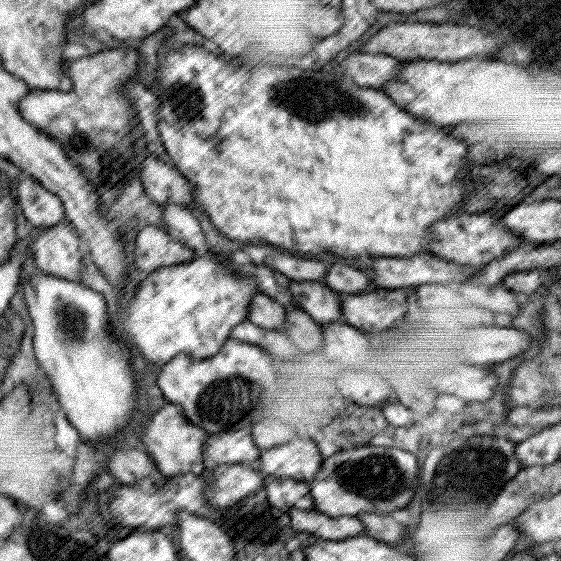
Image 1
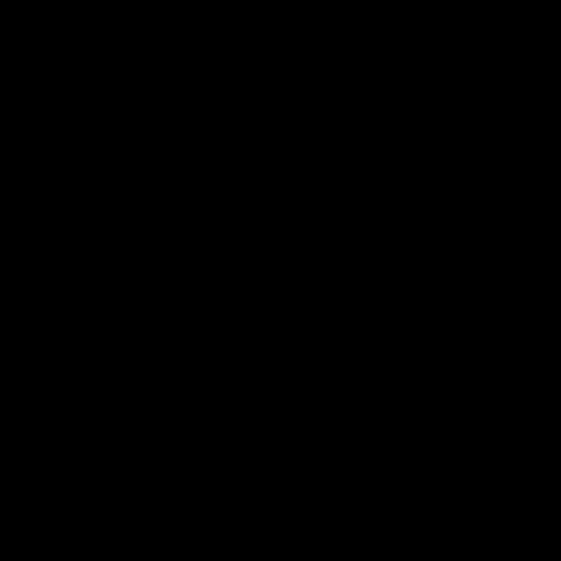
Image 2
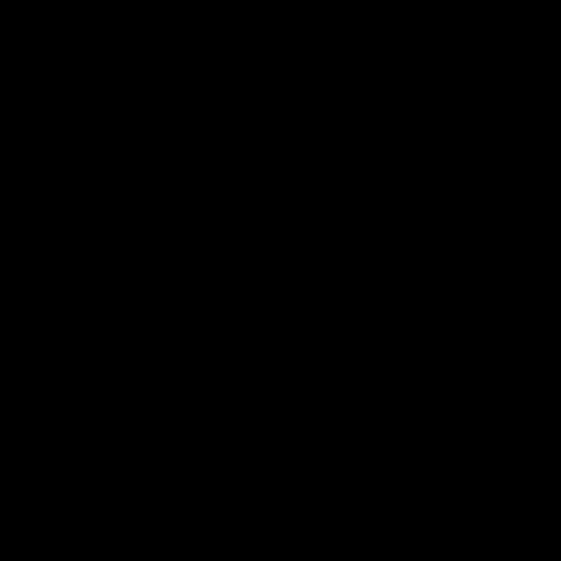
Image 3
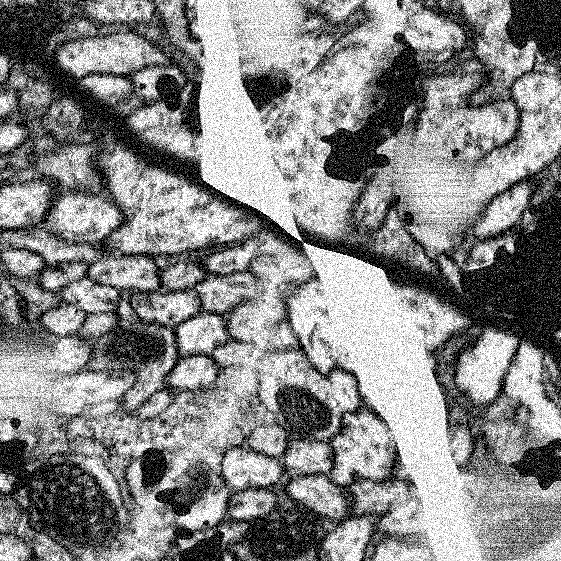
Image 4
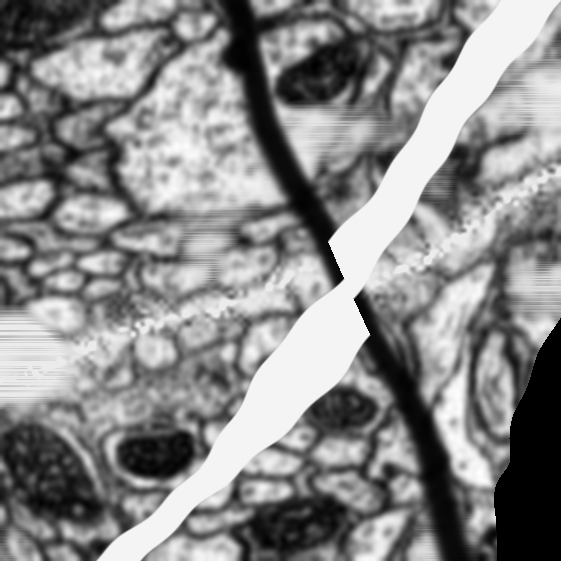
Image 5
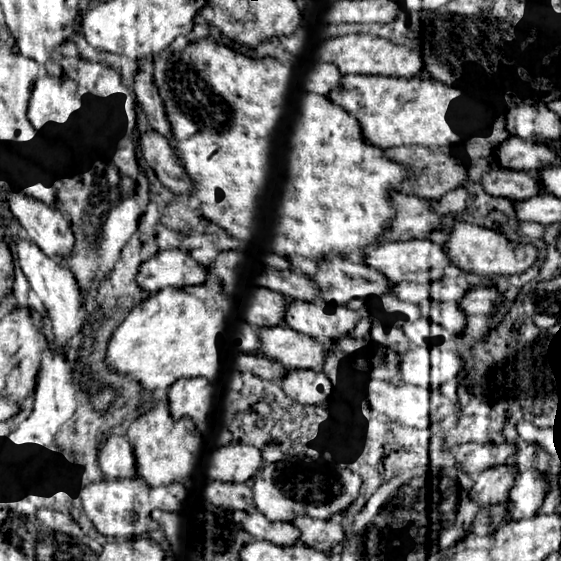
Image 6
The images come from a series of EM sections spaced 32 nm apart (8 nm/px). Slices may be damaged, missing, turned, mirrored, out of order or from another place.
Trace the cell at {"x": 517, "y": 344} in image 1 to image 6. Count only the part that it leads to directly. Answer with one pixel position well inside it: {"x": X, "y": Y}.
{"x": 424, "y": 367}

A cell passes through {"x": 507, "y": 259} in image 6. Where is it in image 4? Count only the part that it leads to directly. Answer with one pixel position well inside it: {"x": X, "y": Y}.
{"x": 24, "y": 206}

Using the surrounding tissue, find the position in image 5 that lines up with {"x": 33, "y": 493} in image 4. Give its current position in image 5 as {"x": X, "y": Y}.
{"x": 6, "y": 454}

